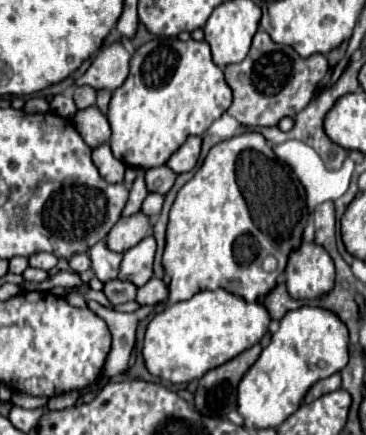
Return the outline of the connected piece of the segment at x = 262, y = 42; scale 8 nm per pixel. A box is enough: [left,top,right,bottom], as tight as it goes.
[224,28,328,126]

